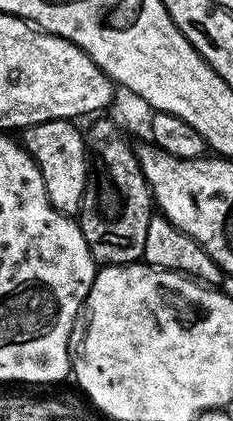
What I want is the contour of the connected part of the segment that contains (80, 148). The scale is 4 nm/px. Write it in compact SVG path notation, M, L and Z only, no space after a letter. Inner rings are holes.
M74 120L46 121L31 125L21 133L21 144L37 163L41 179L45 179L45 191L53 207L68 215L78 214L89 168L87 142L81 129L75 125L78 124Z

